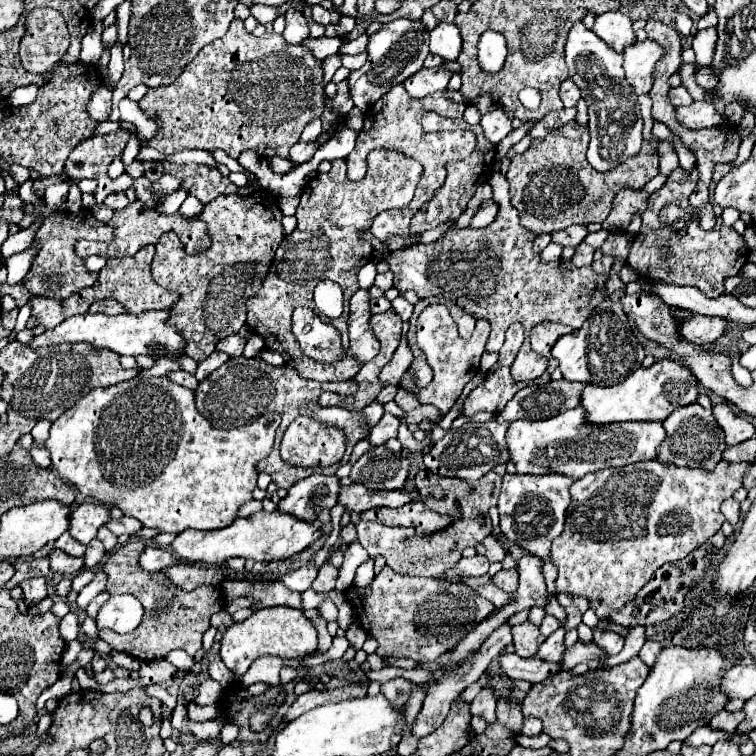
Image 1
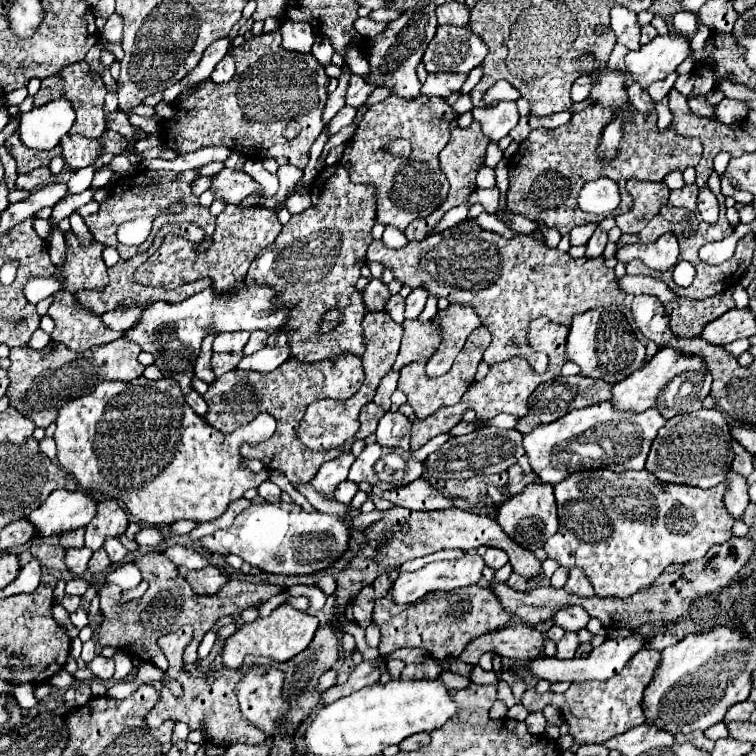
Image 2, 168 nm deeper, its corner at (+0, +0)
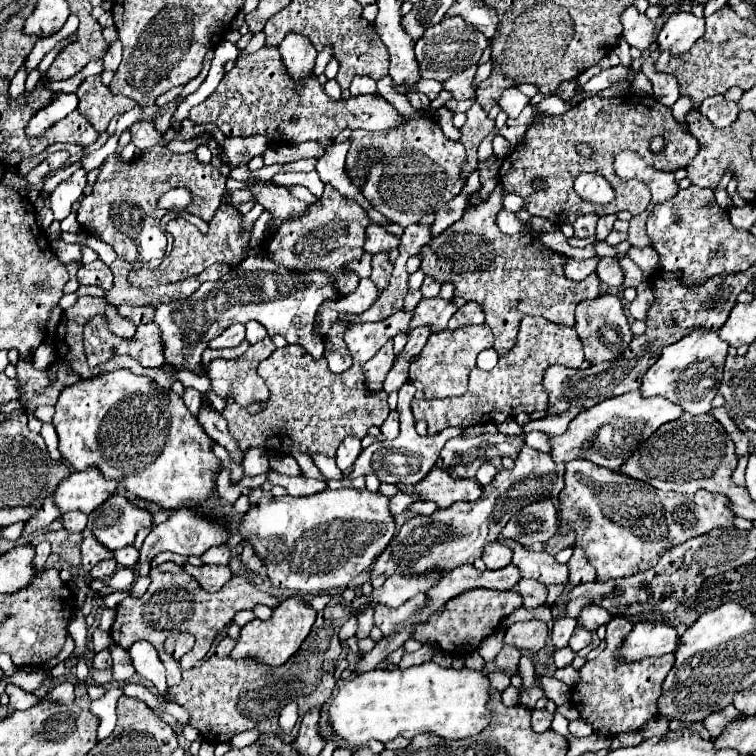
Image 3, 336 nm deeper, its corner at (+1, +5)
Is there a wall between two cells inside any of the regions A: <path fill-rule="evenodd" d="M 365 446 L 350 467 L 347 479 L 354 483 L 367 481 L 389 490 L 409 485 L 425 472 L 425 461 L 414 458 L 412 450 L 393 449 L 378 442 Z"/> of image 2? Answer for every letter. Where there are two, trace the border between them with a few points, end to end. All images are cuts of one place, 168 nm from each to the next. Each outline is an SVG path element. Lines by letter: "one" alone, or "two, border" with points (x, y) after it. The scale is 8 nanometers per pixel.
A: one

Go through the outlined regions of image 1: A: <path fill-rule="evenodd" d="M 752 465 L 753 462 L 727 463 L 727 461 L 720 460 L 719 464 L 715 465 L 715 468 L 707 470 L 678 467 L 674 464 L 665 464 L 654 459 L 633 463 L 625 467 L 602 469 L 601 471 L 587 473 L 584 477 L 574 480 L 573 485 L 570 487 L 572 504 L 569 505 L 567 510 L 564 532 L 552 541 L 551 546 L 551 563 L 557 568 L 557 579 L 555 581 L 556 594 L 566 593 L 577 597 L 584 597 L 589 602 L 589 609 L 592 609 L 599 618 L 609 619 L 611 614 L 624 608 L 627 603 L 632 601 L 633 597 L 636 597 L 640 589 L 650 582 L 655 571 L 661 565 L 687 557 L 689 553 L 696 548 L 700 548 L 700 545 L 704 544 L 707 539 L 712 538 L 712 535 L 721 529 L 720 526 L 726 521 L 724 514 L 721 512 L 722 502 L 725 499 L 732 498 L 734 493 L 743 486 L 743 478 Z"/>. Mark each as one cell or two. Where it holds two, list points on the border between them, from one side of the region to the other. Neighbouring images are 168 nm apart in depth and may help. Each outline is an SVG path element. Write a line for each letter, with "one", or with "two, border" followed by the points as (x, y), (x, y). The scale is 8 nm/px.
A: one

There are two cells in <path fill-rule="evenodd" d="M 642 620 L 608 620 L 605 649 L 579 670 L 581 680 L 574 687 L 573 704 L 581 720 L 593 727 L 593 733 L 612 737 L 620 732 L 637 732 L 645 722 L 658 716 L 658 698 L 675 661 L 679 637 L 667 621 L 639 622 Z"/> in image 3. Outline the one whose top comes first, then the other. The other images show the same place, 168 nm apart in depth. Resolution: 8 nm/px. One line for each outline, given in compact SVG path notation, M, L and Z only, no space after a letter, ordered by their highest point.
M612 617L607 621L605 649L593 661L585 662L585 665L579 670L579 683L573 690L573 704L579 711L579 717L584 722L588 722L593 727L593 733L603 736L615 736L620 732L637 732L645 722L658 716L658 698L661 695L663 681L671 671L675 661L674 653L664 654L659 657L649 657L635 662L619 662L615 656L622 640L631 632L635 621L629 621L628 618Z
M635 620L631 632L622 640L615 653L619 662L635 662L676 652L679 637L672 624L639 622L642 620Z

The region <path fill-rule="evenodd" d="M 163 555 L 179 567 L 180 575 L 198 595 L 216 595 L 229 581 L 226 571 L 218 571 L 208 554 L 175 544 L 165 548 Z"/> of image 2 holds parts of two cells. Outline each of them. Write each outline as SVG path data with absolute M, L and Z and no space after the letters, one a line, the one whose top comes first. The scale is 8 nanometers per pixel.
M172 545L164 549L163 555L165 555L172 564L176 564L179 568L188 568L191 570L200 570L212 564L210 555L198 553L194 549L188 549L188 547L181 547L180 545Z
M216 563L207 565L204 569L191 570L188 568L179 568L179 573L185 581L192 586L192 589L198 595L213 596L220 592L222 587L229 581L226 571L218 571Z

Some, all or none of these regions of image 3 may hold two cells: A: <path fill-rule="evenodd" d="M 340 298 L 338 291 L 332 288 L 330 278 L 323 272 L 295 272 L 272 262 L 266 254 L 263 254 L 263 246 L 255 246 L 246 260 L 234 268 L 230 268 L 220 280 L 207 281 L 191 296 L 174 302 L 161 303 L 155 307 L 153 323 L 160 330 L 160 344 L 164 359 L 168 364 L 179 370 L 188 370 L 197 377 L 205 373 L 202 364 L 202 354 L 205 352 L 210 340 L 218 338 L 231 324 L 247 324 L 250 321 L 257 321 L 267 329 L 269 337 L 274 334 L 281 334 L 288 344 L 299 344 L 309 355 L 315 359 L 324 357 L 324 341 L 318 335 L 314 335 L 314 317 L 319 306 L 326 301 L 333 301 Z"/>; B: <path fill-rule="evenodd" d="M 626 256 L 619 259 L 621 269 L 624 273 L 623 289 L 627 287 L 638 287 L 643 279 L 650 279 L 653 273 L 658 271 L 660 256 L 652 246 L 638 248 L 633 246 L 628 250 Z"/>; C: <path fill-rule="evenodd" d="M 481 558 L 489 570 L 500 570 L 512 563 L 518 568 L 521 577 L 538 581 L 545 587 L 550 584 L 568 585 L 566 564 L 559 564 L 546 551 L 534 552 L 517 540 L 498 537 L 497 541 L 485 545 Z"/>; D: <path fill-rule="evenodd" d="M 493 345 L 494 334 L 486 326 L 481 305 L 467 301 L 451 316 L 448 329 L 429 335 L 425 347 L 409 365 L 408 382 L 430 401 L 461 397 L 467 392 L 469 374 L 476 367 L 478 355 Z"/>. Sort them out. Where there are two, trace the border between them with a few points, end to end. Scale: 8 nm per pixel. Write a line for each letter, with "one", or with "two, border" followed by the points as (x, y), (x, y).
A: one
B: two, border (626, 256), (638, 267), (644, 278)
C: two, border (496, 541), (505, 545), (512, 552), (512, 562)
D: two, border (485, 324), (467, 324), (452, 331), (447, 330)

